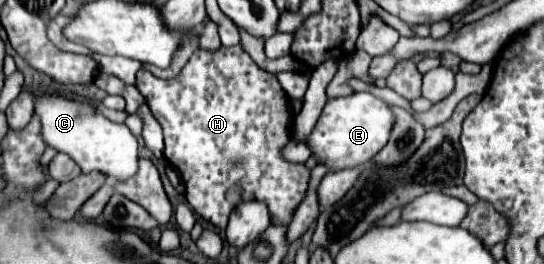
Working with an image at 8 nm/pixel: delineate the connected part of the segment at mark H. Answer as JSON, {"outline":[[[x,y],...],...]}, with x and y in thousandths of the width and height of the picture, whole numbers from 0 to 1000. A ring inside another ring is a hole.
{"outline":[[[428,170],[428,178],[406,178],[399,201],[384,201],[384,193],[358,193],[347,231],[340,239],[340,254],[333,261],[333,277],[322,299],[289,299],[281,292],[274,269],[259,258],[250,284],[250,330],[254,345],[267,367],[267,383],[274,390],[274,413],[281,428],[281,443],[292,458],[292,473],[300,481],[300,511],[303,511],[303,602],[311,617],[322,625],[322,640],[333,648],[336,693],[340,693],[340,746],[347,761],[347,777],[355,784],[355,799],[362,814],[369,814],[377,837],[392,845],[403,867],[414,867],[417,837],[421,837],[421,807],[439,777],[439,769],[454,769],[454,761],[480,761],[491,777],[494,814],[502,852],[531,852],[550,792],[550,777],[557,769],[561,739],[564,739],[564,708],[568,708],[568,670],[572,670],[572,640],[561,617],[535,617],[520,595],[520,564],[524,549],[535,534],[535,473],[539,473],[539,436],[531,436],[531,375],[524,360],[524,345],[517,337],[517,322],[509,314],[502,277],[491,277],[483,261],[472,261],[472,246],[465,246],[465,231],[458,231],[458,208],[443,186],[443,170]]]}

